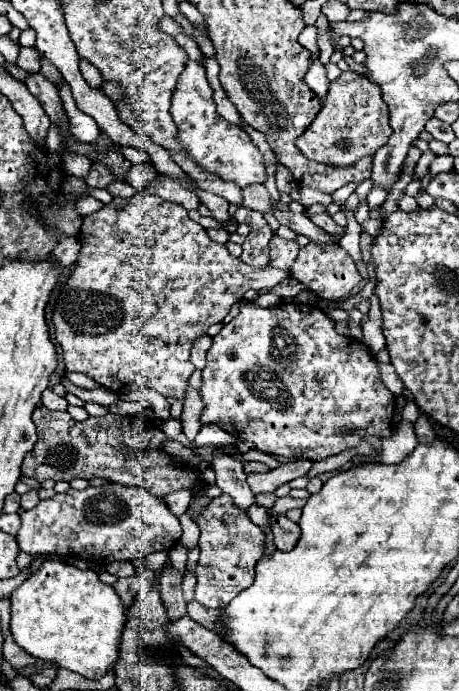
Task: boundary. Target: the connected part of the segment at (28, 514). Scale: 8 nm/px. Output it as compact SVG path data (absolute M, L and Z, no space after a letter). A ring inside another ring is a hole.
M106 482L104 486L88 486L86 490L68 488L62 494L54 494L48 500L40 500L32 510L20 512L22 526L18 530L18 546L28 554L58 554L58 556L78 556L88 562L110 564L116 560L138 560L146 558L158 550L170 550L182 536L182 526L178 518L170 512L164 500L158 500L154 494L144 488L122 486Z

